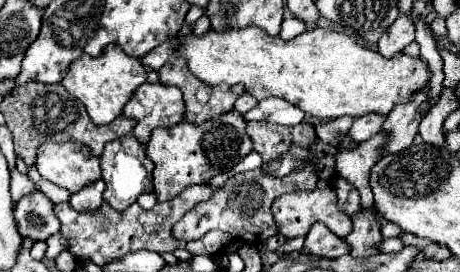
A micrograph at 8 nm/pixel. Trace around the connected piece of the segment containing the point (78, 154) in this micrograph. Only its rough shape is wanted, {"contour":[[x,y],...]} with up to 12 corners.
{"contour":[[75,140],[39,146],[43,178],[79,192],[101,178],[101,158]]}

